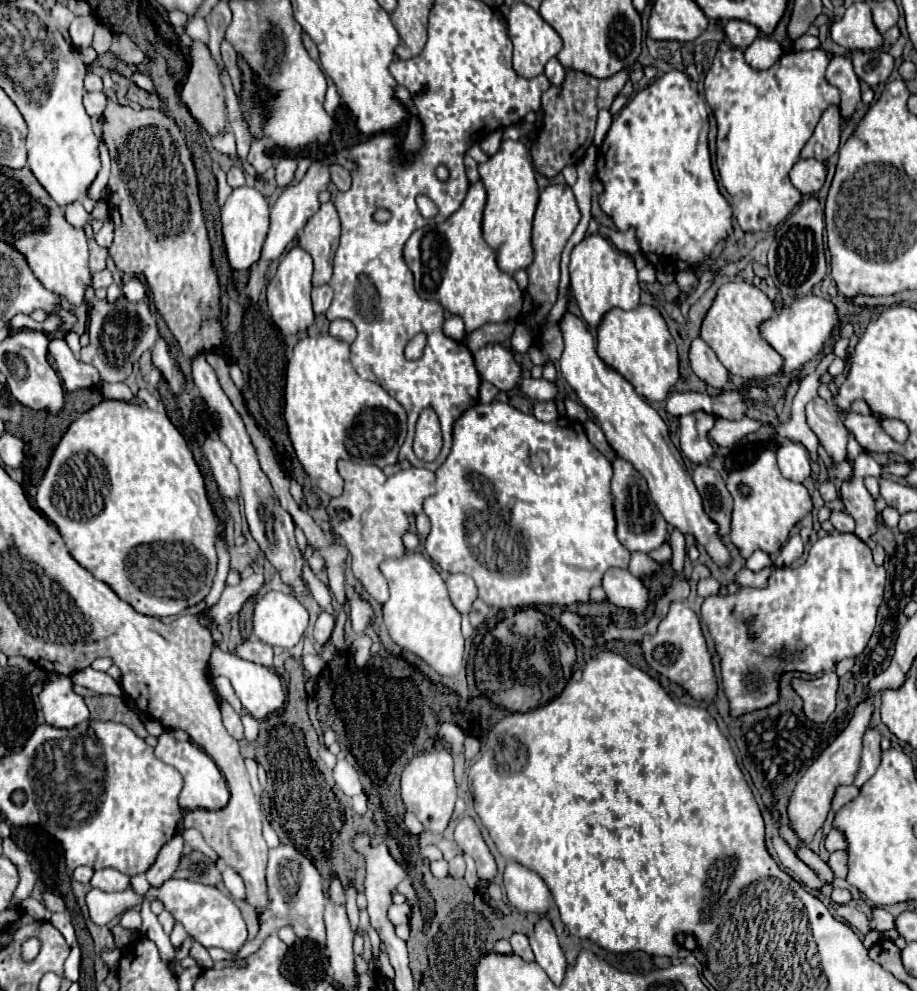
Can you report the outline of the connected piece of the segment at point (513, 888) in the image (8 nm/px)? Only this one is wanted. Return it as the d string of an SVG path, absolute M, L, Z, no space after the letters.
M508 862L504 870L508 902L520 912L544 914L550 906L550 890L544 880L518 862Z

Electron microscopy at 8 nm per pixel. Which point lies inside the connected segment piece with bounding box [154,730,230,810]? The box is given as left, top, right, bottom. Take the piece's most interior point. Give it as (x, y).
(204, 787)

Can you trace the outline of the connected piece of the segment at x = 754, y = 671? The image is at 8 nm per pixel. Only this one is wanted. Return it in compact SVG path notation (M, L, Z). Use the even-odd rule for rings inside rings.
M838 532L818 538L802 566L776 568L766 588L738 588L734 594L708 596L702 604L702 620L714 638L720 658L722 688L730 702L730 714L738 718L776 704L780 698L778 678L784 672L820 674L834 670L834 664L844 658L858 656L876 626L876 612L884 600L884 584L886 570L874 564L870 548L856 534Z

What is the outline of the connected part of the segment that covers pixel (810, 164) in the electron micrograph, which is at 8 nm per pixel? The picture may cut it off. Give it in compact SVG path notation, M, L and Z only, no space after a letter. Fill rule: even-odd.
M814 158L808 160L798 160L794 168L790 170L790 180L792 184L806 196L818 194L826 180L826 168L824 162L818 162Z

